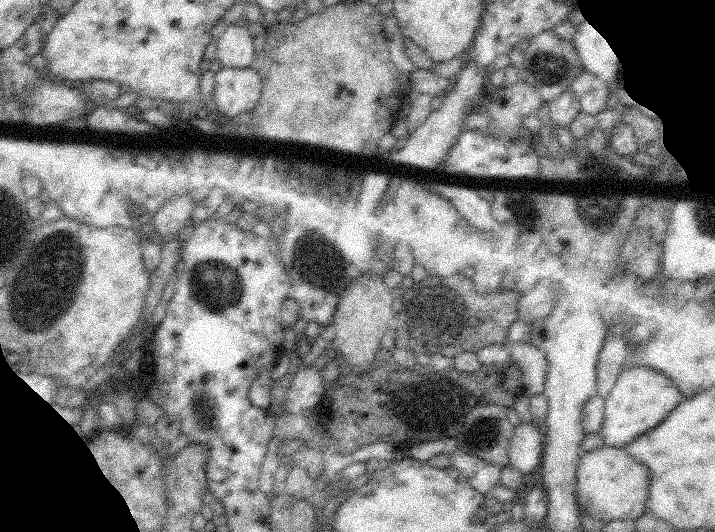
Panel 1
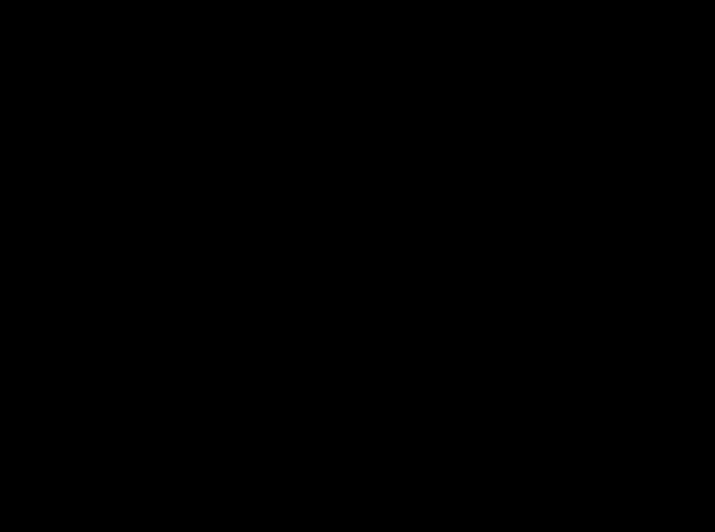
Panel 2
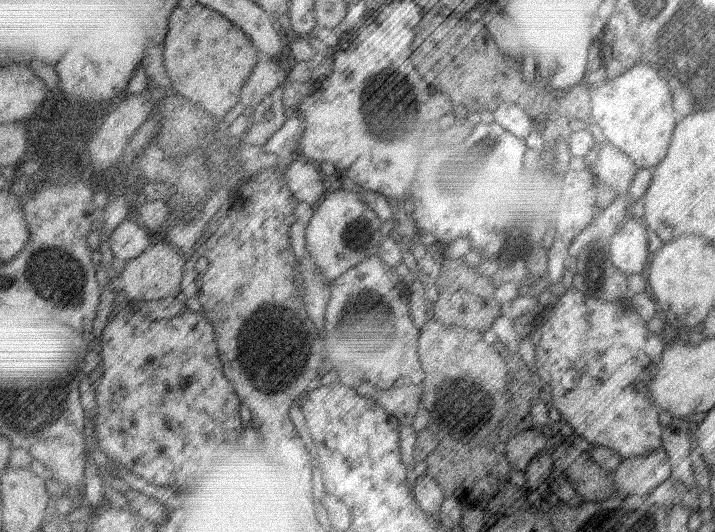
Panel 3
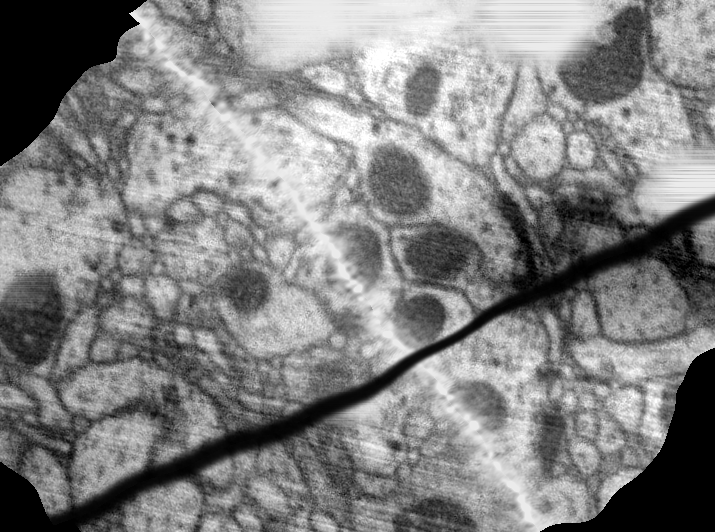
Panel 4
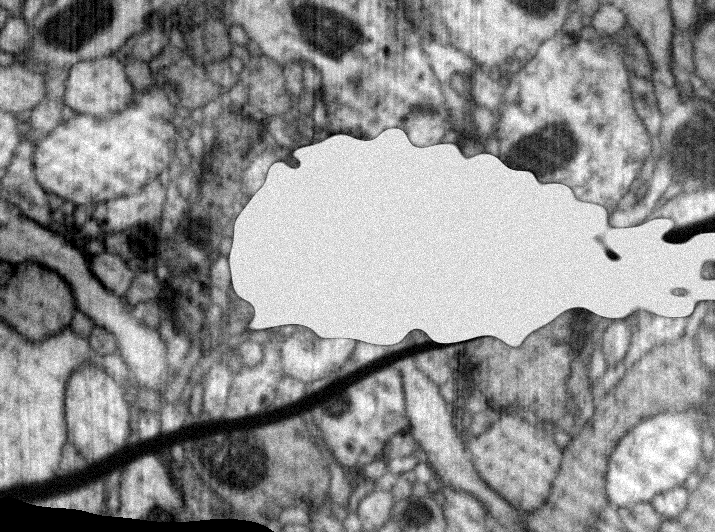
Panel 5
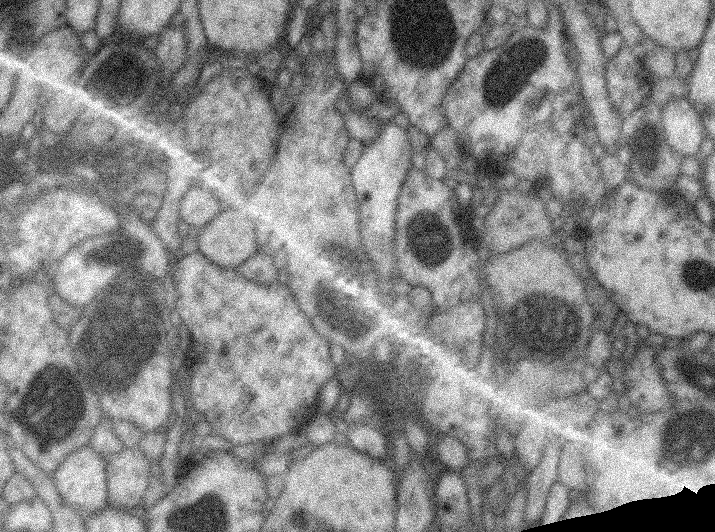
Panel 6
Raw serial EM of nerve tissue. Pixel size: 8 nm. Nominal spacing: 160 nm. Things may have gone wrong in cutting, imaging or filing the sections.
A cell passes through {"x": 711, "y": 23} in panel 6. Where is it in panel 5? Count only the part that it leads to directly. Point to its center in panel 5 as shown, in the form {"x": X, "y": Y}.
{"x": 1, "y": 425}

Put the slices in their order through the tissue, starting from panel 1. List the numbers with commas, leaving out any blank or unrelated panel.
1, 5, 4, 3, 6

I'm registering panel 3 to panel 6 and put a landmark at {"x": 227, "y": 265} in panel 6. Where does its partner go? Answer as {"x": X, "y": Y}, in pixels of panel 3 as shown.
{"x": 154, "y": 303}

